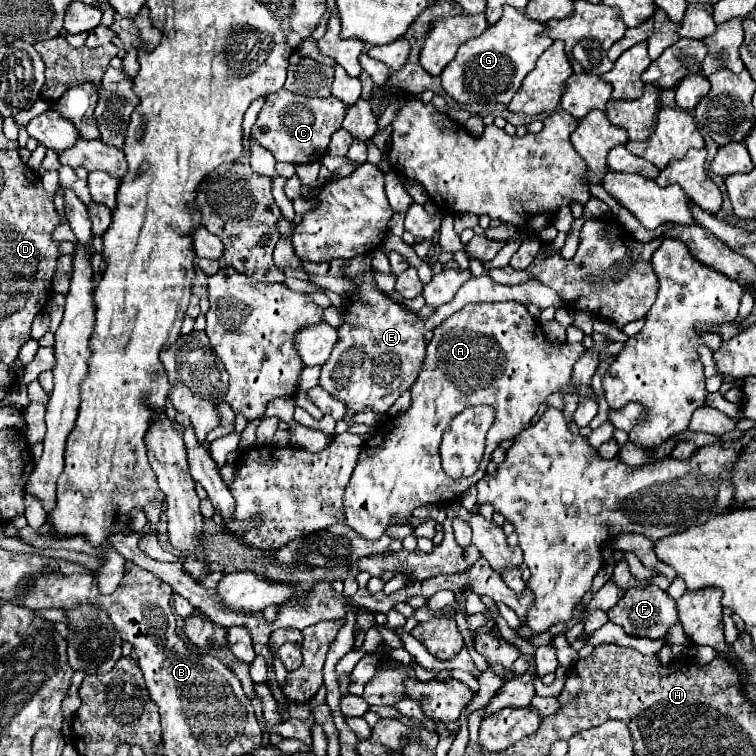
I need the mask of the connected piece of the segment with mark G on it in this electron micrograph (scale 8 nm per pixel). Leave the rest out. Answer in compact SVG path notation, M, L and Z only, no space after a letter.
M505 7L503 17L479 37L463 43L455 59L441 73L443 89L457 103L509 103L519 91L525 75L535 67L541 53L553 43L545 33L545 25L529 19L515 7Z

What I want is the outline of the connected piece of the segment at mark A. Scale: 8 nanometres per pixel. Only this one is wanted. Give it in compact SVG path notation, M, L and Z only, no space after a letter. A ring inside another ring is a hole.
M507 301L507 303L481 303L481 305L465 305L461 311L453 313L445 319L435 331L433 339L427 345L427 357L415 387L411 389L411 407L397 415L391 423L385 421L375 429L375 435L363 445L357 467L351 475L351 481L345 489L345 517L347 525L355 529L365 539L379 539L389 527L391 517L397 519L399 525L407 523L413 515L415 507L431 505L431 503L449 503L465 493L471 485L475 485L487 471L487 463L491 461L491 453L503 439L517 437L533 419L539 405L551 395L565 391L571 385L573 365L585 353L581 343L573 345L553 345L545 339L541 325L531 319L525 305ZM469 405L489 405L495 409L495 420L486 435L486 446L483 461L475 475L453 479L445 475L439 459L439 443L443 431L449 427L451 419L459 415Z

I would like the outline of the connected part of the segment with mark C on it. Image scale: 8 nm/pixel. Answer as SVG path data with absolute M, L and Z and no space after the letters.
M287 89L271 93L259 111L259 117L251 129L255 141L269 149L277 161L289 163L313 163L321 161L327 153L331 135L341 127L343 117L347 113L347 105L343 109L343 101L337 97L301 97Z

